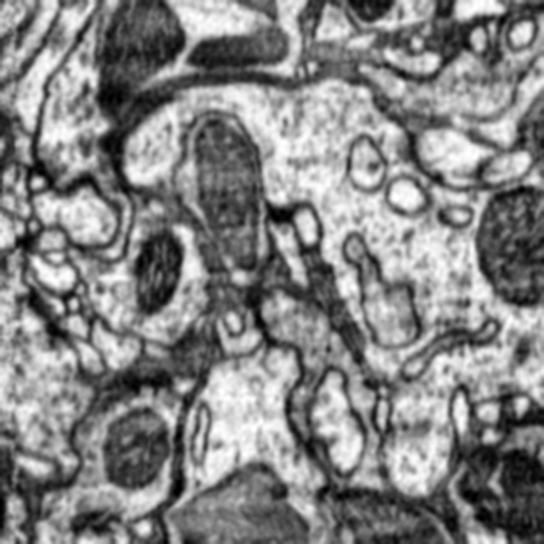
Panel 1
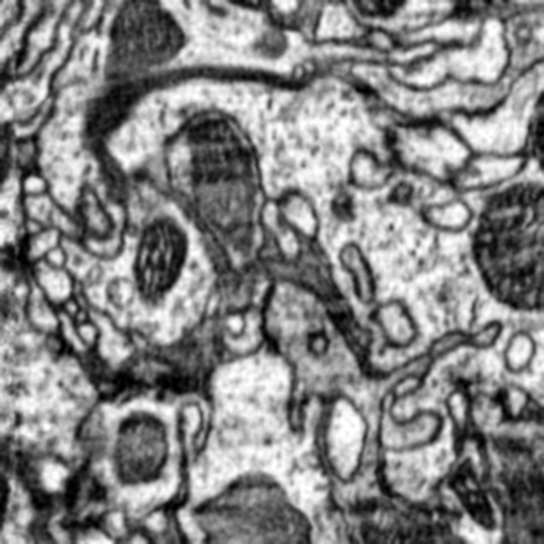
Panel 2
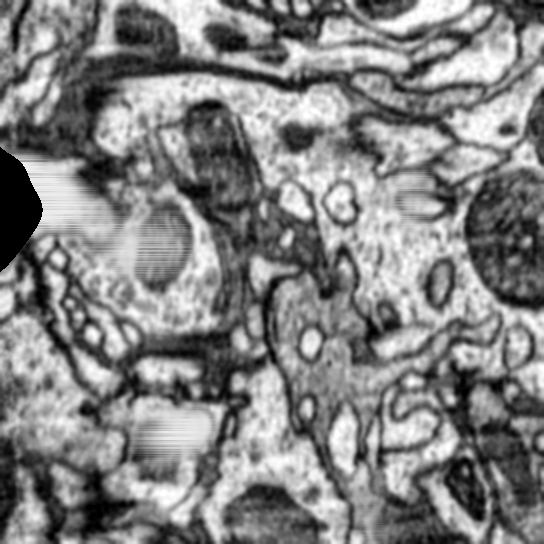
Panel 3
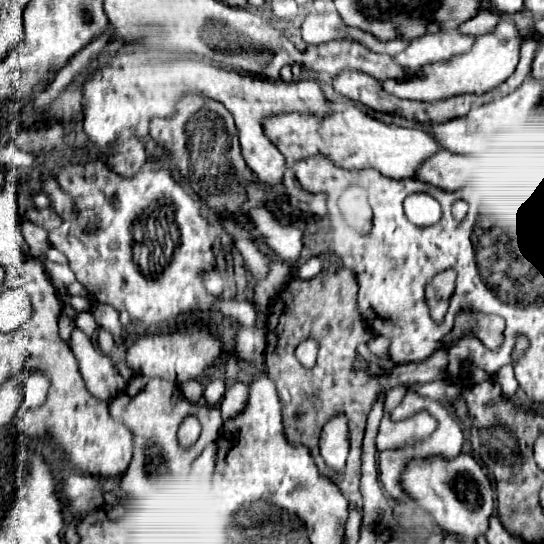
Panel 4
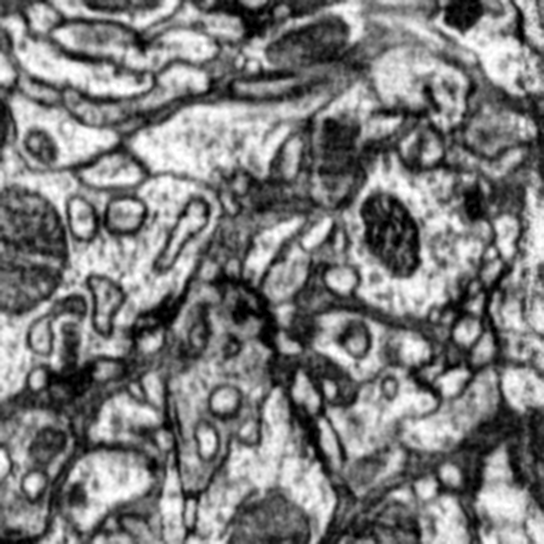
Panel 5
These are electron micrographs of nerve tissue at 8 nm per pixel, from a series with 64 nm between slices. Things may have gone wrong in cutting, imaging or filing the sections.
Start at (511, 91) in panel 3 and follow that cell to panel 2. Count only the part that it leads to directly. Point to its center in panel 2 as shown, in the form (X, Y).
(503, 132)

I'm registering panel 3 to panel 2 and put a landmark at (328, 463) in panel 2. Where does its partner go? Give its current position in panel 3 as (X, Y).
(330, 463)

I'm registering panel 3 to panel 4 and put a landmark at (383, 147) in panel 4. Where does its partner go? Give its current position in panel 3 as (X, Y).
(379, 146)

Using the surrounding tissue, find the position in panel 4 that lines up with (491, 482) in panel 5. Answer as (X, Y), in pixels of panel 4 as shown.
(54, 491)

